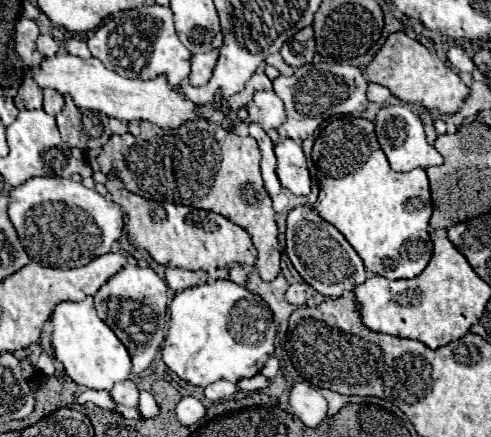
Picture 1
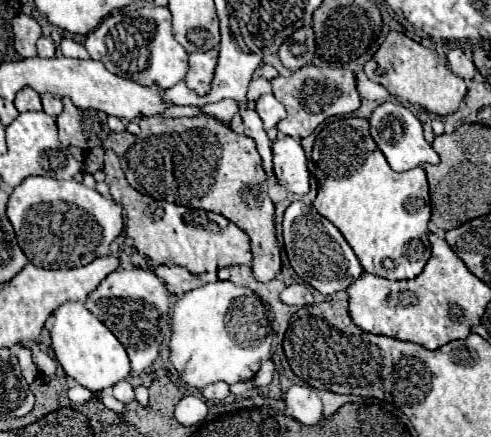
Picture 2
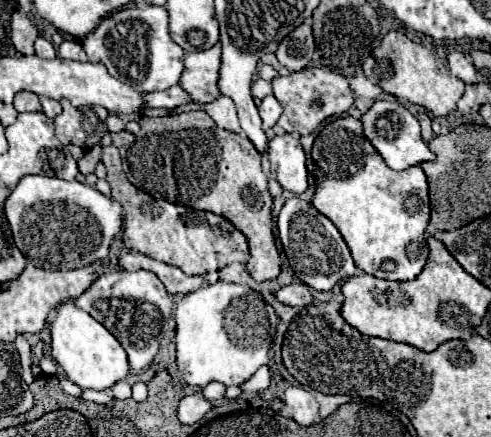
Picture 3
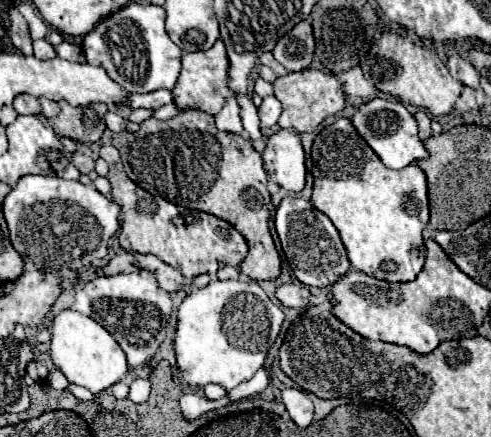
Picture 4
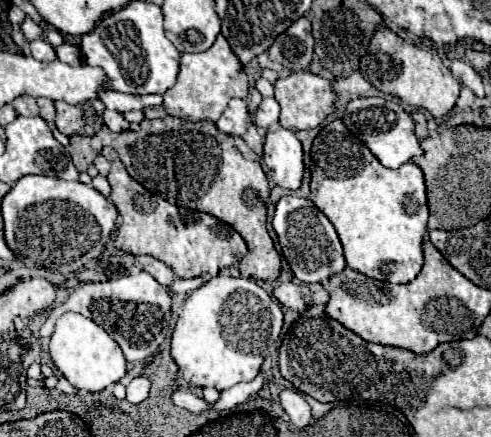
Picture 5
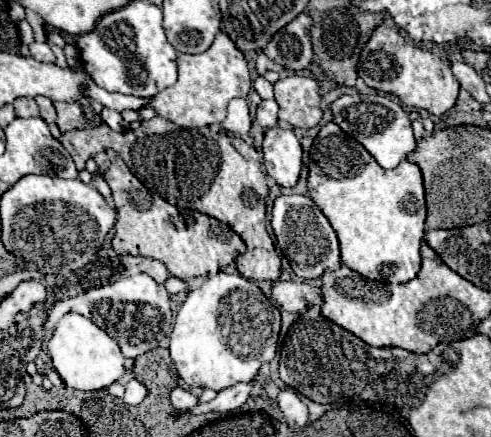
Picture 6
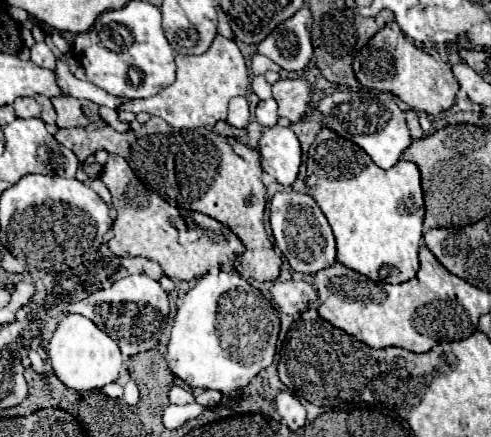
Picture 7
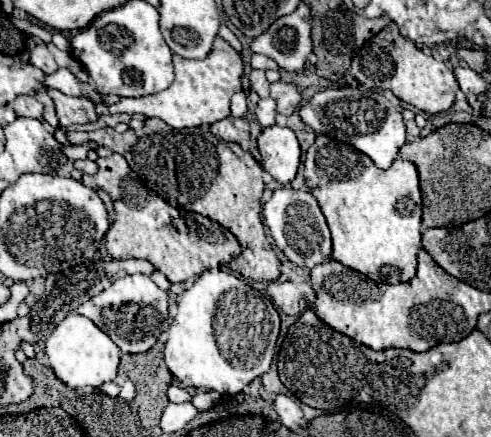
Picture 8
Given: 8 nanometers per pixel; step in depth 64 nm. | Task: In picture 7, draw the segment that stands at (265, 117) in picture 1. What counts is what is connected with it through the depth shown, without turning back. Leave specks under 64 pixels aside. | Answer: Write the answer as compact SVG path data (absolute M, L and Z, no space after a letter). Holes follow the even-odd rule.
M274 98L260 100L260 104L256 106L256 120L266 128L276 126L276 122L278 122L278 106L276 106Z

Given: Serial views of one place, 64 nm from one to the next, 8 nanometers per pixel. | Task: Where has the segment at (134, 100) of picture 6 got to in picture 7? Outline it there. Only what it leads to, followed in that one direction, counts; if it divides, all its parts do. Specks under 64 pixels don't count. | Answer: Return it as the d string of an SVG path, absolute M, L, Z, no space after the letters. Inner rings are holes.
M46 35L45 42L52 48L55 56L58 56L58 64L56 64L55 72L56 76L58 76L58 86L64 92L68 92L74 98L86 98L86 100L96 102L98 106L108 106L108 108L118 108L120 104L128 102L126 98L112 96L108 92L104 92L102 88L96 88L96 84L92 84L92 82L82 82L82 80L74 78L70 74L70 70L68 70L68 62L64 60L64 54L53 44L49 35Z

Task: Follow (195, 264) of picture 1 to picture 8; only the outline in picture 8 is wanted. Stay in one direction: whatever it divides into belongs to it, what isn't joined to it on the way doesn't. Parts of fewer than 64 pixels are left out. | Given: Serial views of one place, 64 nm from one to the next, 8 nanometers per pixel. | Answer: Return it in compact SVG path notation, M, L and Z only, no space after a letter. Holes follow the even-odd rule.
M112 154L98 158L96 164L98 174L84 176L82 182L90 188L102 188L112 196L116 218L106 232L106 248L112 258L142 258L156 264L156 270L170 282L186 282L188 278L200 276L204 270L228 264L242 252L236 236L206 216L194 214L194 222L188 226L178 208L140 184L140 178L130 170L124 156Z

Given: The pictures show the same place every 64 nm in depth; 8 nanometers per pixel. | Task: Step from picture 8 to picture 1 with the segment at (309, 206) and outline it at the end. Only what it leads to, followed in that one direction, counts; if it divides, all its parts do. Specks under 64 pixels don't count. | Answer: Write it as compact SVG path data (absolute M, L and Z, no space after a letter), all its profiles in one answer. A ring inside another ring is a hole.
M298 206L288 214L288 230L286 230L286 254L292 260L298 274L320 294L336 298L346 290L354 290L358 284L364 284L368 278L362 258L348 244L348 240L314 208Z

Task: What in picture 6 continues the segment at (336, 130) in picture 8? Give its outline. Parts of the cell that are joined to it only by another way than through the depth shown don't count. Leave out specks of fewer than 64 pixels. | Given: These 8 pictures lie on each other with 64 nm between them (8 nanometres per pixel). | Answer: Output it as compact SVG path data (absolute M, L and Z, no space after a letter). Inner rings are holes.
M372 94L372 96L340 96L330 110L334 112L334 122L352 138L356 138L382 168L396 168L408 154L416 150L416 138L412 134L412 124L408 114L388 96Z

